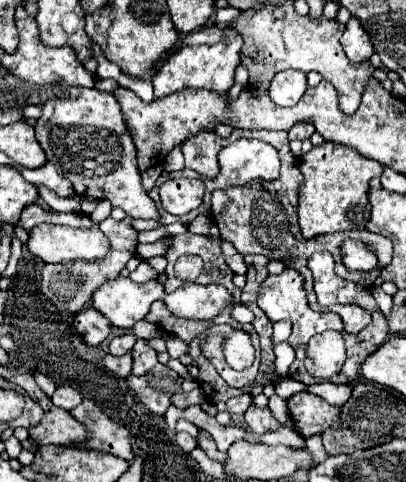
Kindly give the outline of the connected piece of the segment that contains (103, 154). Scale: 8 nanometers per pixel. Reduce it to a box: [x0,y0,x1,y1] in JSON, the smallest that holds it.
[36,88,160,218]

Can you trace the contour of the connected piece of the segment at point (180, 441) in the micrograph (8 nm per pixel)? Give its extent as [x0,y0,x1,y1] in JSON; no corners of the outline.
[176,432,196,453]

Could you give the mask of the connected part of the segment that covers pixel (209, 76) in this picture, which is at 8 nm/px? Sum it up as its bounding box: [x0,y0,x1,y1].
[152,26,242,98]

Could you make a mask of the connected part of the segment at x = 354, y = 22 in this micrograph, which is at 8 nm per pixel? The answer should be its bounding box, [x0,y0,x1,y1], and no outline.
[342,16,374,62]

